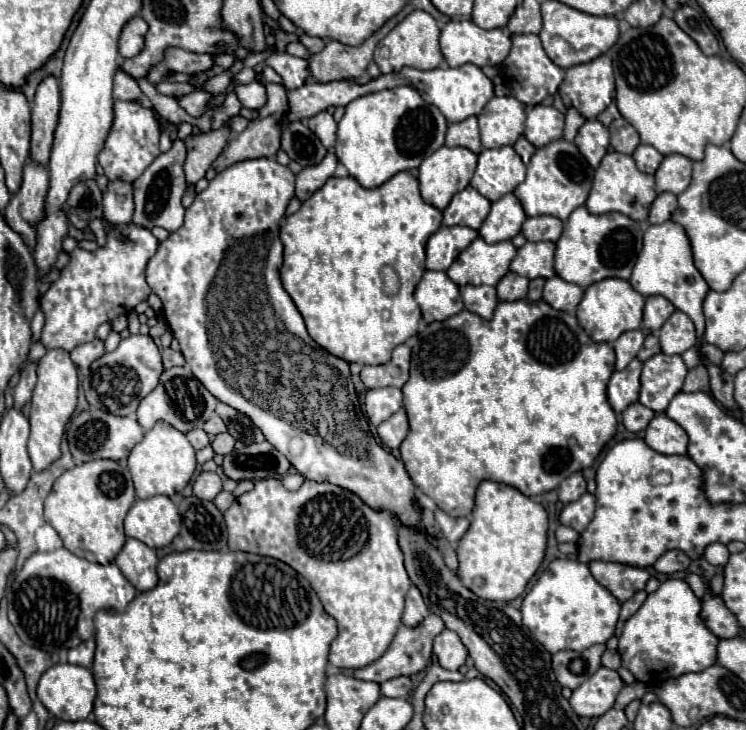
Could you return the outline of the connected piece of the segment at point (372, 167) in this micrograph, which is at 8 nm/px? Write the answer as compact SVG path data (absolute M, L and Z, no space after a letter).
M410 86L364 94L346 106L338 122L334 154L364 188L376 188L402 170L418 168L420 162L444 146L448 122L436 106L424 102Z

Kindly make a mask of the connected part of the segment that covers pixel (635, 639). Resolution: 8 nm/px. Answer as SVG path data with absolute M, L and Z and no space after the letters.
M668 578L660 588L644 600L640 610L626 622L624 632L618 640L618 654L622 666L628 668L636 680L648 684L650 688L662 684L664 680L678 678L688 672L700 672L716 664L718 638L700 622L700 600L694 596L684 580Z

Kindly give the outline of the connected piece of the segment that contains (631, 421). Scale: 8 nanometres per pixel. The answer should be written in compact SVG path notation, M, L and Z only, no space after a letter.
M634 402L632 406L628 406L624 412L622 412L622 424L628 432L640 432L648 426L648 422L652 420L654 412L648 410L646 406L642 406L640 402Z

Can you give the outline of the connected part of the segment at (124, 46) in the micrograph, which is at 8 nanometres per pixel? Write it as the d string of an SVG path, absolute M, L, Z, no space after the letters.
M136 16L132 18L122 34L120 34L120 54L122 58L134 58L136 54L140 54L140 50L144 48L144 34L148 32L148 24Z

